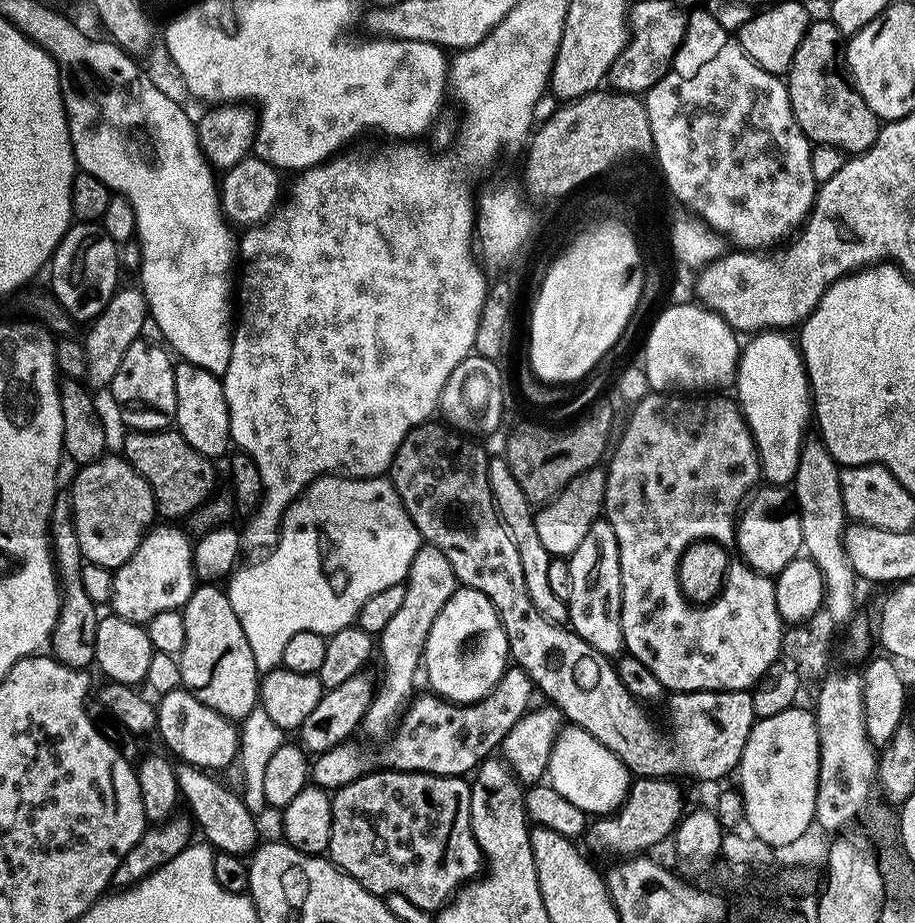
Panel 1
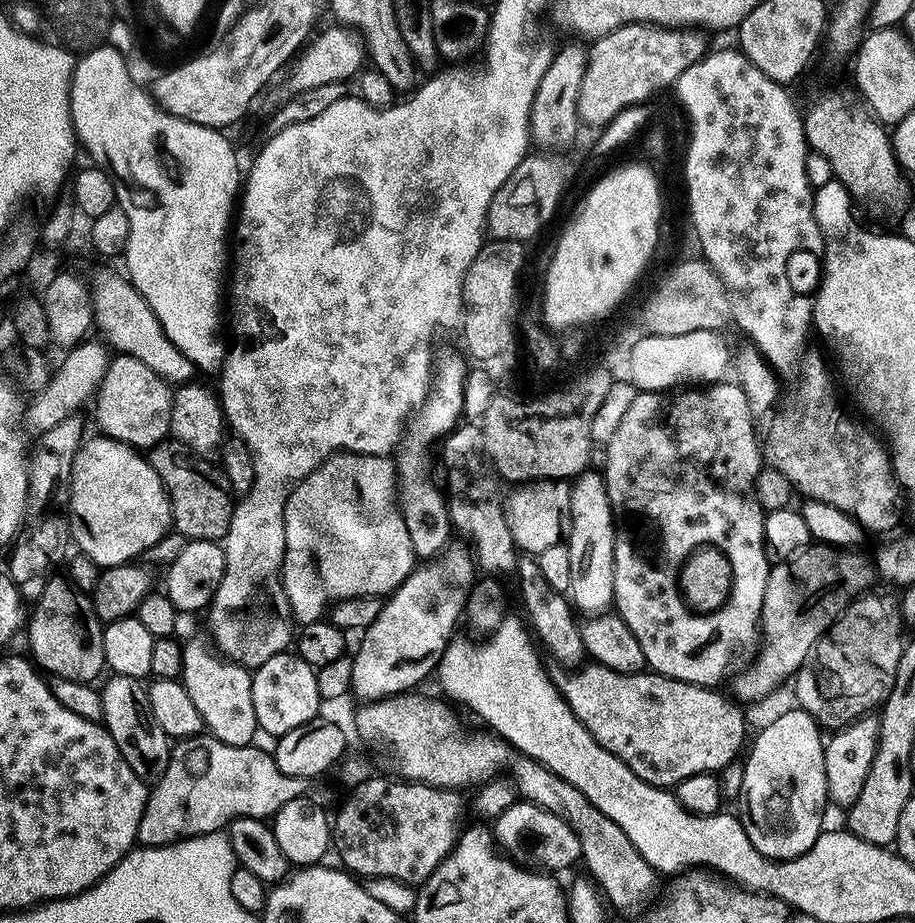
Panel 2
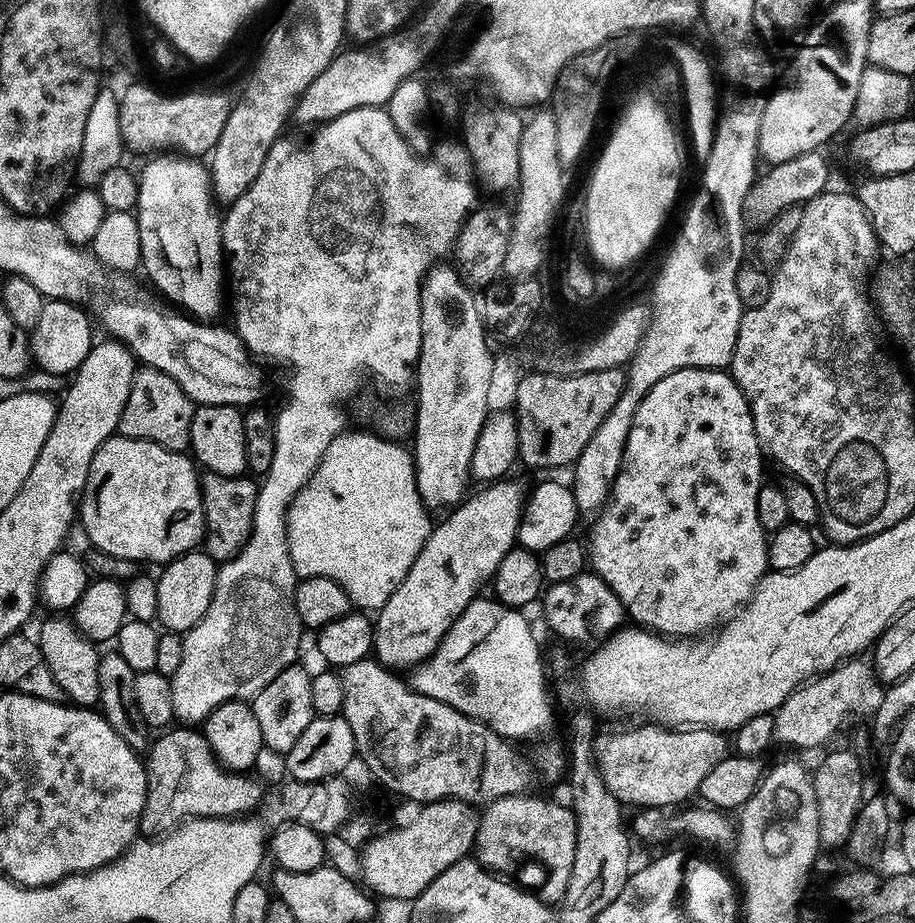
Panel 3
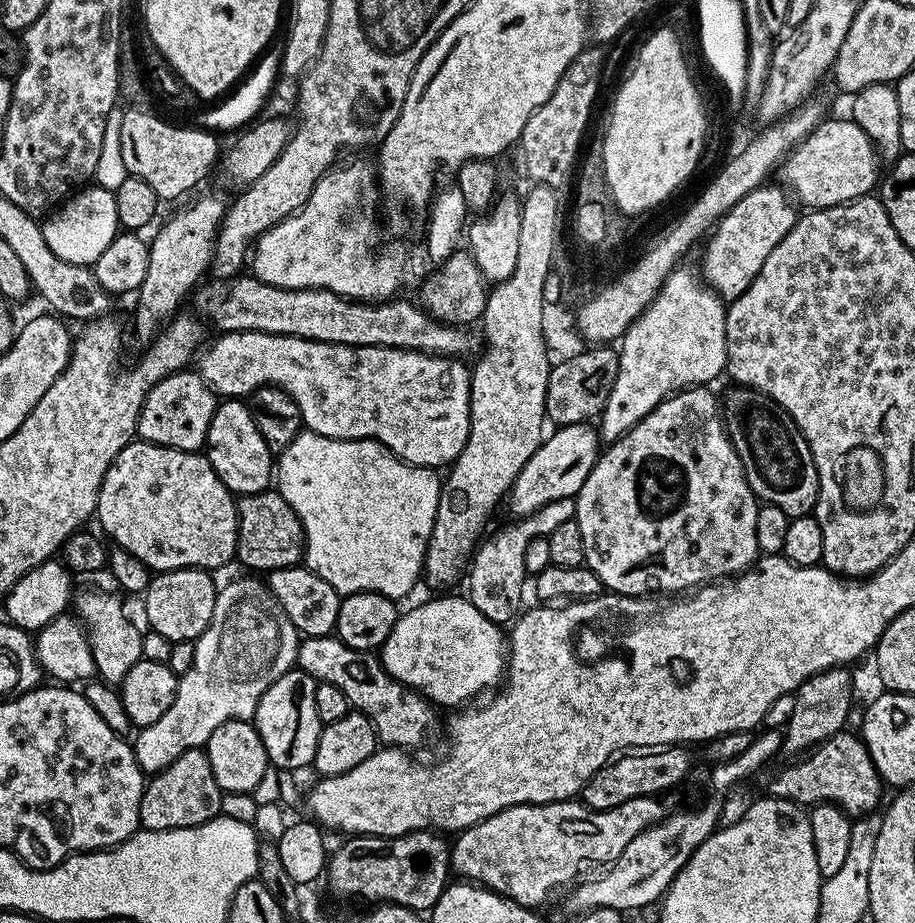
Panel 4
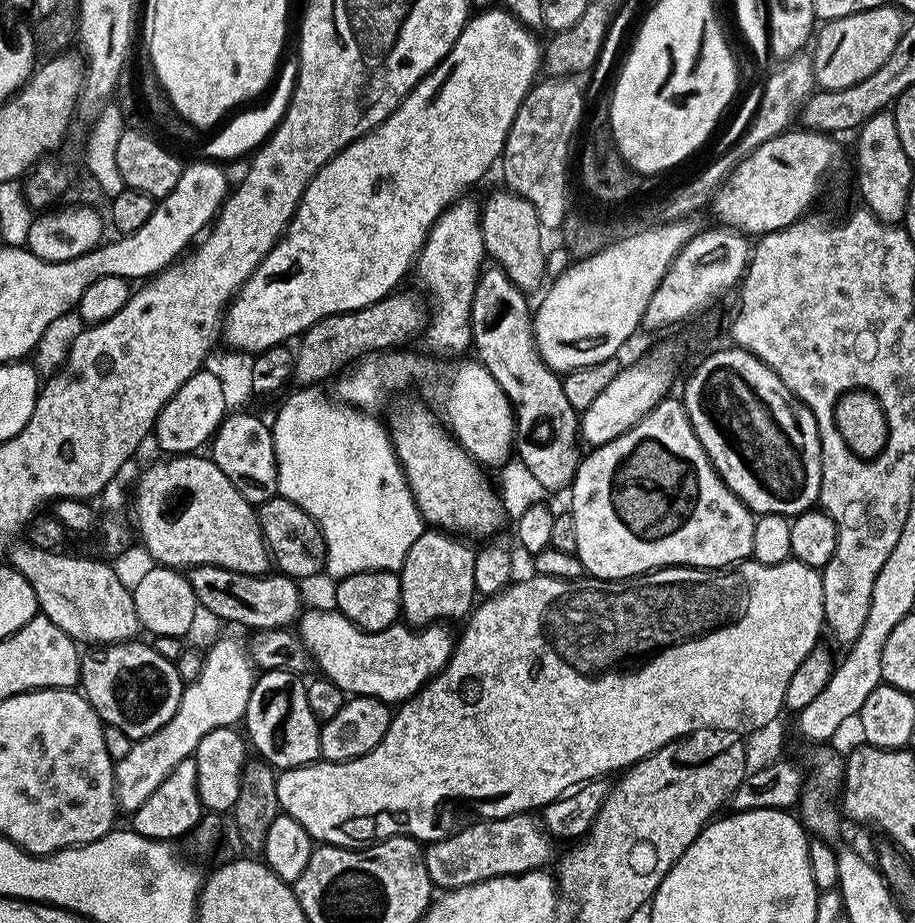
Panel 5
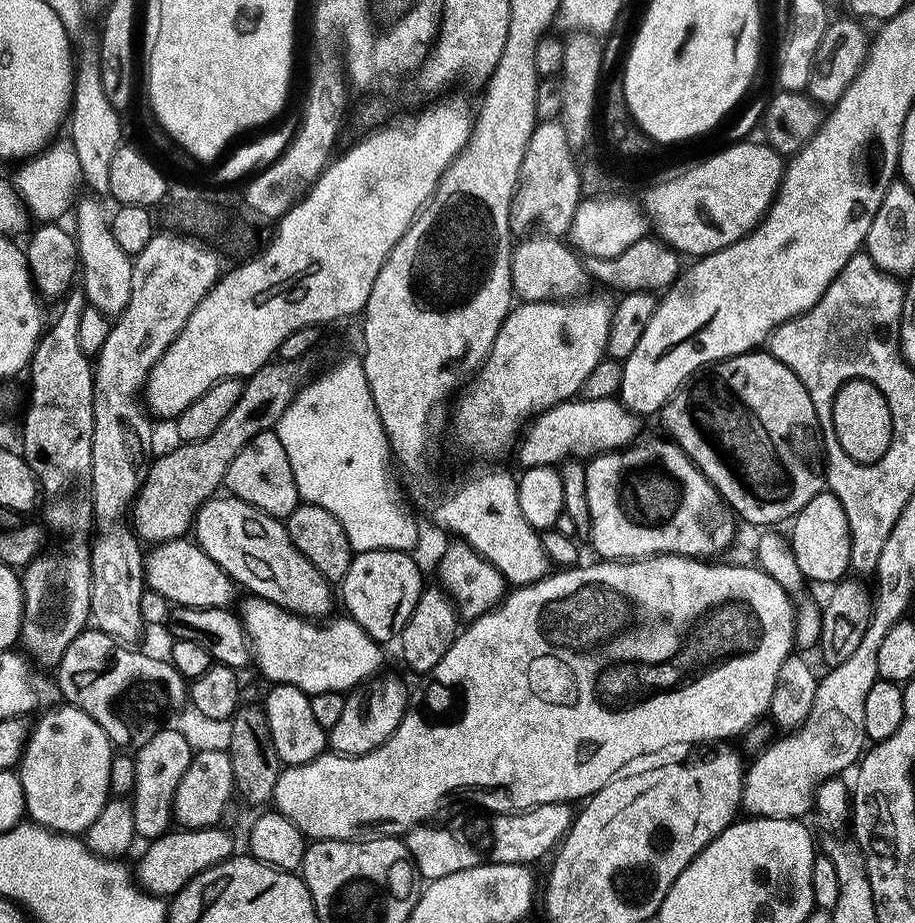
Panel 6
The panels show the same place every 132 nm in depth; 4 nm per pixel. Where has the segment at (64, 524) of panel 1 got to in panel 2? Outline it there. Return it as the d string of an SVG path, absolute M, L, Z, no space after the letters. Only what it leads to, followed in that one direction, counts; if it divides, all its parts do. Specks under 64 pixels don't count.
M51 577L26 620L31 659L49 675L70 681L93 683L105 669L103 623L97 618L91 597L67 579Z

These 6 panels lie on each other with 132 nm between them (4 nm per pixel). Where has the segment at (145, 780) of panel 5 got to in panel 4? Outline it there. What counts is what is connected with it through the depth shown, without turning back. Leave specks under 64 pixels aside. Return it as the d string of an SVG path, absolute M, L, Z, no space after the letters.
M244 575L248 576L217 591L210 626L194 641L194 662L187 674L179 677L170 710L158 722L135 733L136 761L145 774L161 772L186 750L204 748L222 722L251 721L262 694L296 664L300 633L284 617L267 583L255 575Z

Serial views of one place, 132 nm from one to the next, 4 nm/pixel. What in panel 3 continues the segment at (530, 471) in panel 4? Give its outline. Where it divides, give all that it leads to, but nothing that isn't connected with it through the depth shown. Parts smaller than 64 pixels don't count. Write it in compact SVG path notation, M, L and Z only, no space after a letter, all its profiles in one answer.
M504 478L499 482L489 483L481 492L476 492L467 497L463 502L457 504L447 513L448 516L444 521L437 523L433 527L432 532L426 538L426 542L422 546L422 550L418 554L418 558L414 558L414 566L410 566L410 570L406 574L406 578L400 585L394 590L394 594L390 594L390 598L382 605L382 607L375 613L374 625L375 625L375 645L374 656L379 660L385 668L391 668L393 670L401 670L400 668L411 669L413 666L419 666L424 663L425 660L429 660L433 654L436 653L436 648L442 642L442 638L450 630L450 626L454 626L454 622L461 614L466 610L466 606L470 606L473 600L477 599L481 595L480 587L483 584L487 585L495 576L498 570L498 562L502 562L502 558L506 558L506 554L511 548L517 547L518 537L520 534L520 522L524 518L524 506L526 503L526 492L523 492L516 484L511 484L511 479Z

